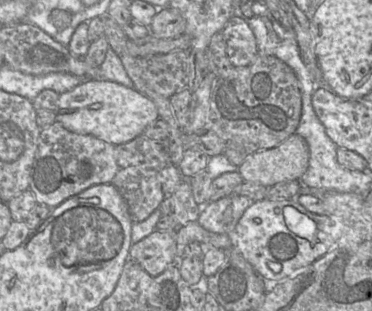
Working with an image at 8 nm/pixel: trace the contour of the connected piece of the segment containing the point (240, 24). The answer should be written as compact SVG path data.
M232 16L222 30L226 42L226 57L235 67L253 63L258 56L255 35L244 19Z

